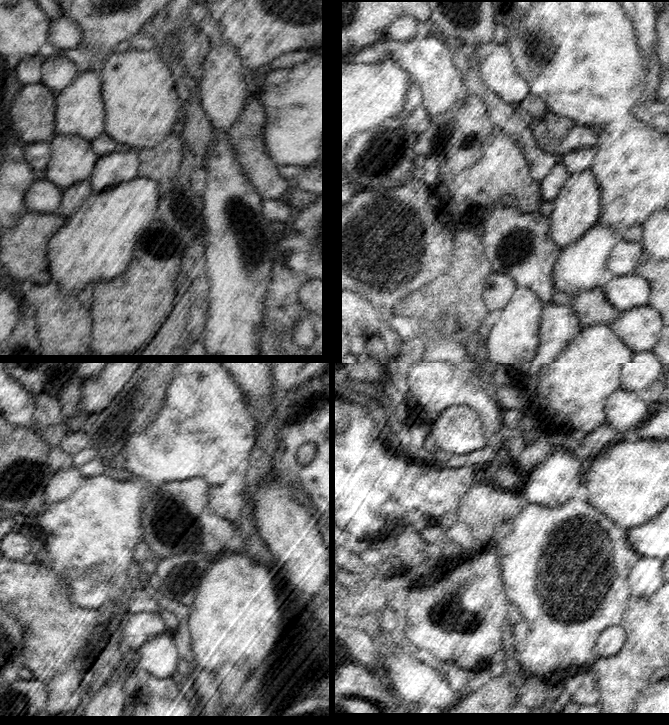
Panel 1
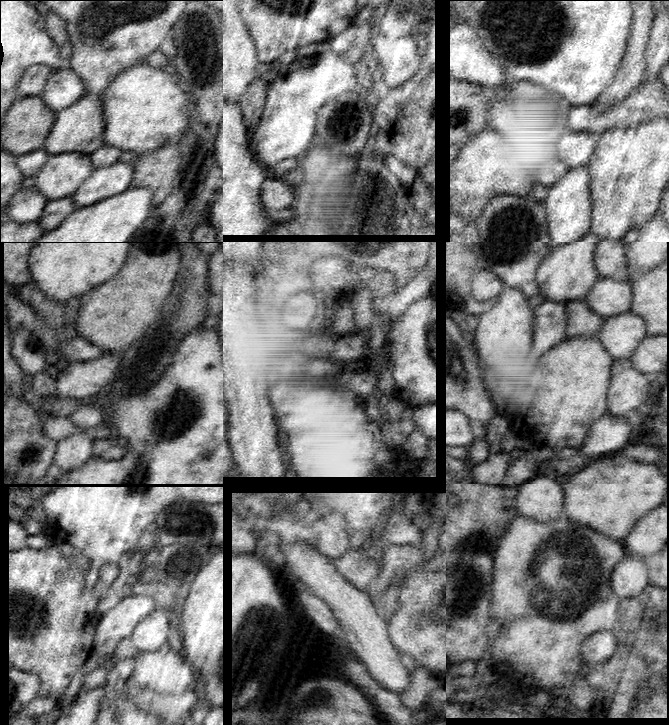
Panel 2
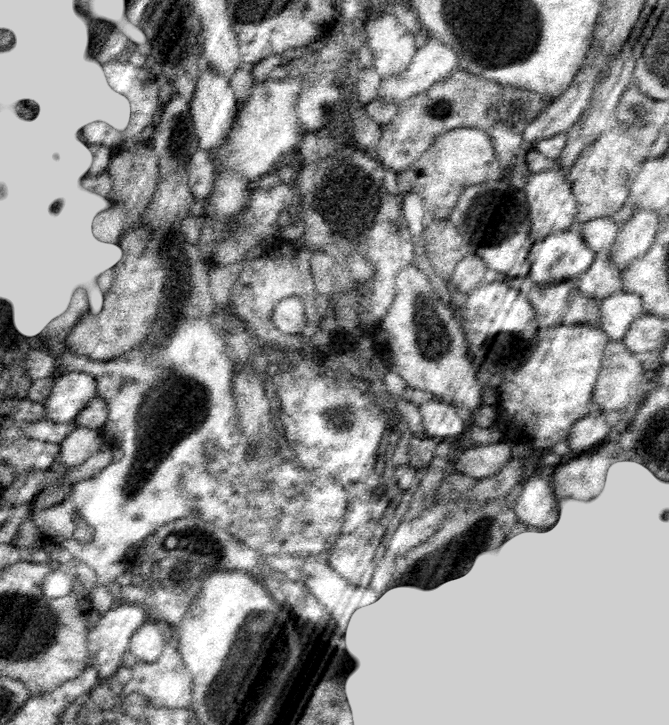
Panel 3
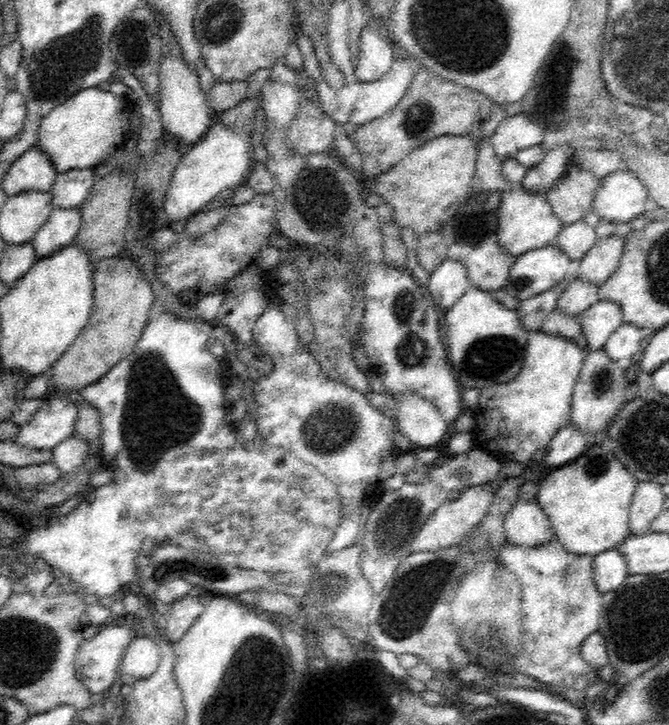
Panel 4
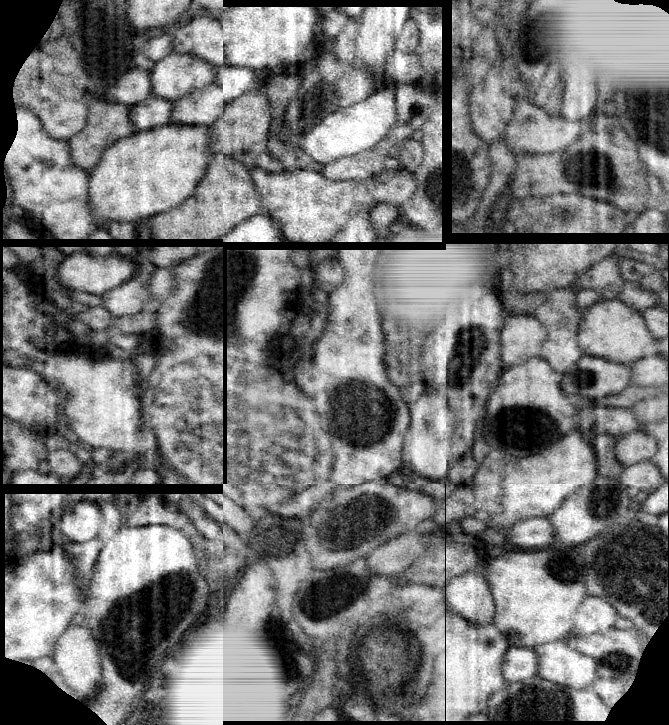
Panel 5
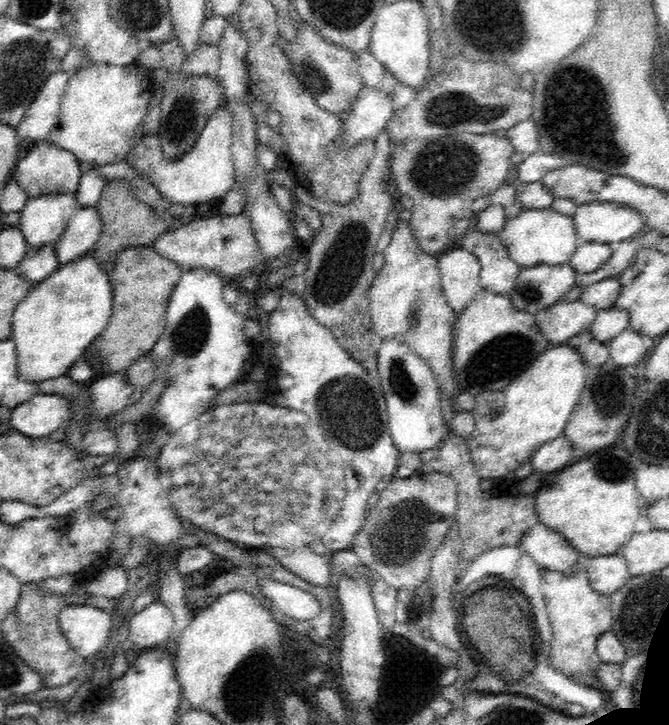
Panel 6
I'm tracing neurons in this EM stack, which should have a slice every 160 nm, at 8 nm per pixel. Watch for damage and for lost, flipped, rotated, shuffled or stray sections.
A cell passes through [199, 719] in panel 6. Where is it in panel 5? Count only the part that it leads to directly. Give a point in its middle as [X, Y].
[75, 657]

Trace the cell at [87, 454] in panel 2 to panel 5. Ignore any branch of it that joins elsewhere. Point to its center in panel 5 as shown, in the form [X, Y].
[130, 298]

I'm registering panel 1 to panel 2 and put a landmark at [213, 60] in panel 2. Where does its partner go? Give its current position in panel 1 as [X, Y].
[193, 55]

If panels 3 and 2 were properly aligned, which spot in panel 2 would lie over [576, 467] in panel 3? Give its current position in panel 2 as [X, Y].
[582, 478]

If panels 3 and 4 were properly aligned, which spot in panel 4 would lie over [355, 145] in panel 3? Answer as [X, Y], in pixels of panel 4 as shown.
[332, 159]

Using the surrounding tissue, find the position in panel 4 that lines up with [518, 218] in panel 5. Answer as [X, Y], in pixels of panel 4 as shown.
[384, 191]

